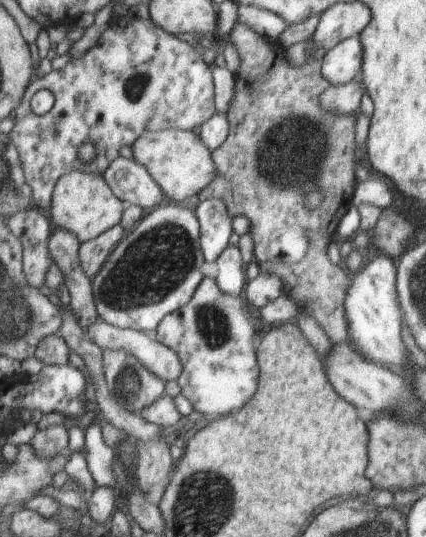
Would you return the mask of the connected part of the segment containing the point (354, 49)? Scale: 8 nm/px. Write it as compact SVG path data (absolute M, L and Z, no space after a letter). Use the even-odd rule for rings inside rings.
M360 35L341 41L327 50L322 59L322 75L331 85L350 83L362 73L363 45Z

